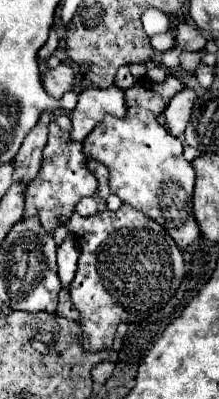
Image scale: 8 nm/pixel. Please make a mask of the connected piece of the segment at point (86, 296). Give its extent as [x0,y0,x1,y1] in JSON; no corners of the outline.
[64,203,184,351]

